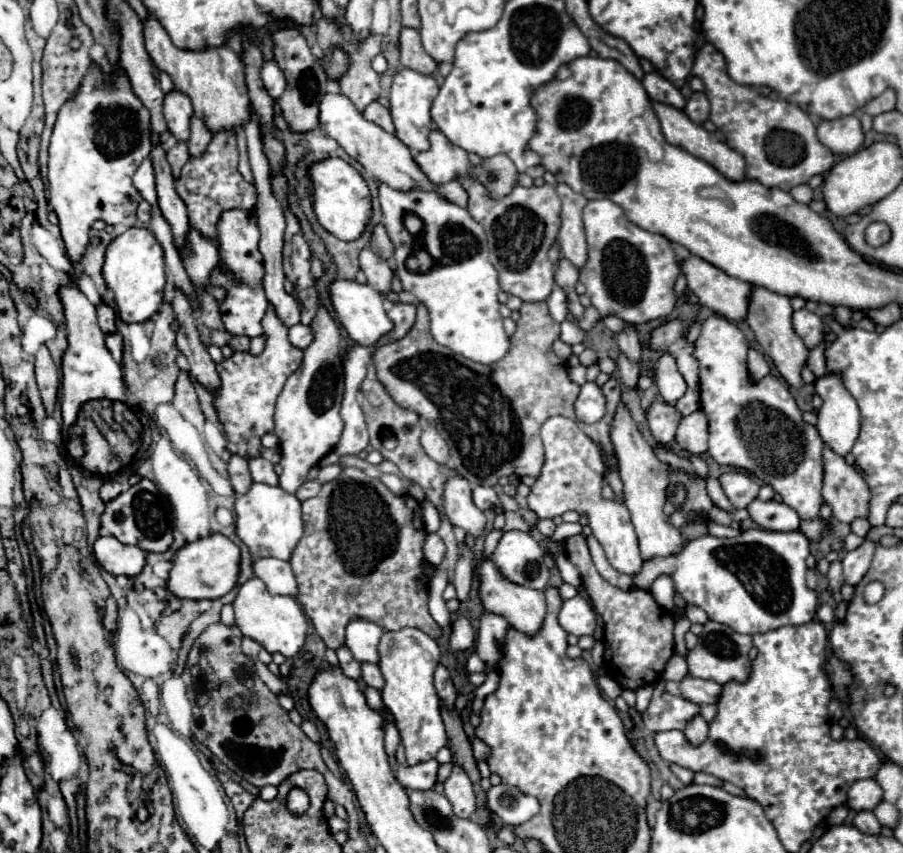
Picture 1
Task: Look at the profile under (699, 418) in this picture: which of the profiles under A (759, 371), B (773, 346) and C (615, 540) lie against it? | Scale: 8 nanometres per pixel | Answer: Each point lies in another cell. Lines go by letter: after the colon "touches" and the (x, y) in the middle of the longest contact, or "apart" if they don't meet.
A: apart
B: apart
C: apart

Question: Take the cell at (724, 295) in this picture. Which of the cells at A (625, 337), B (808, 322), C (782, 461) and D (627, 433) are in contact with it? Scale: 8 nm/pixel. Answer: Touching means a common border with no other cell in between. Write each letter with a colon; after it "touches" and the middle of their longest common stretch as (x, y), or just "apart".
A: apart
B: apart
C: touches (726, 317)
D: apart

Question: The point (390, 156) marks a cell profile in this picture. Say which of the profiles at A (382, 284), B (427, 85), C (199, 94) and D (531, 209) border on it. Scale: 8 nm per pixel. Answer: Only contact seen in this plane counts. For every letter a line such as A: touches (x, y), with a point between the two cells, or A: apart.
A: apart
B: touches (402, 142)
C: apart
D: touches (464, 191)

